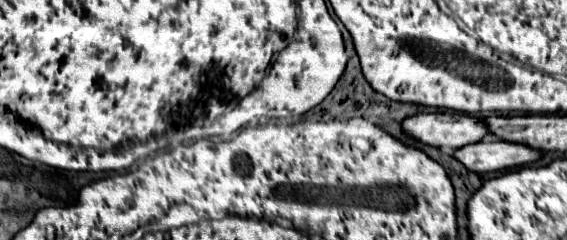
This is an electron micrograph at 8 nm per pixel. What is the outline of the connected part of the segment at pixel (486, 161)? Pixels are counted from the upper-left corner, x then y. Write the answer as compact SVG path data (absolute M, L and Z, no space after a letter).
M484 139L454 151L454 157L476 173L522 167L538 161L542 155L544 151L530 151L530 147L520 147L520 143L504 143L502 139Z

